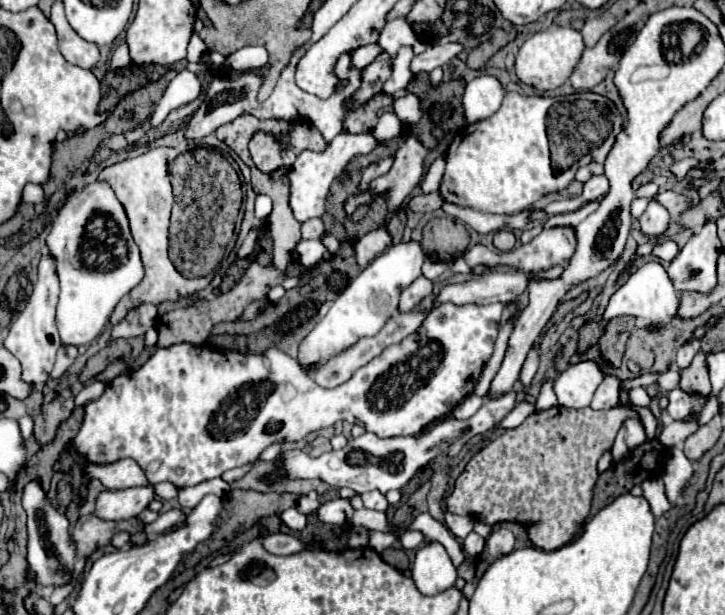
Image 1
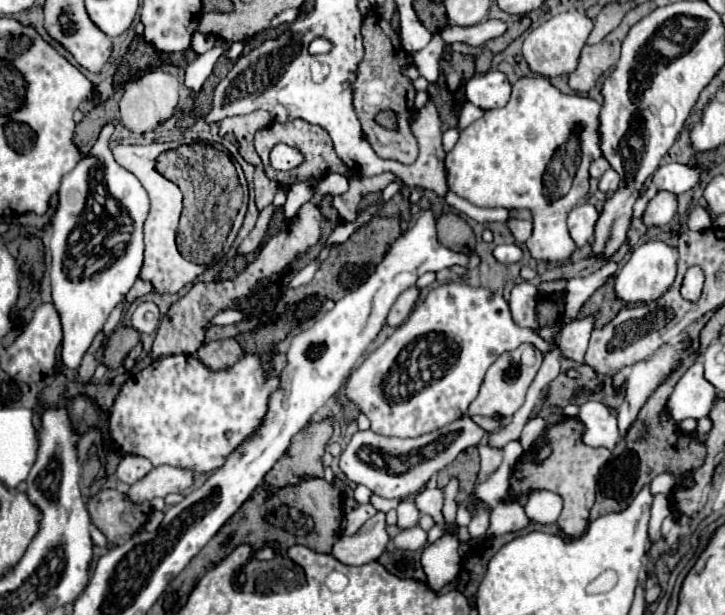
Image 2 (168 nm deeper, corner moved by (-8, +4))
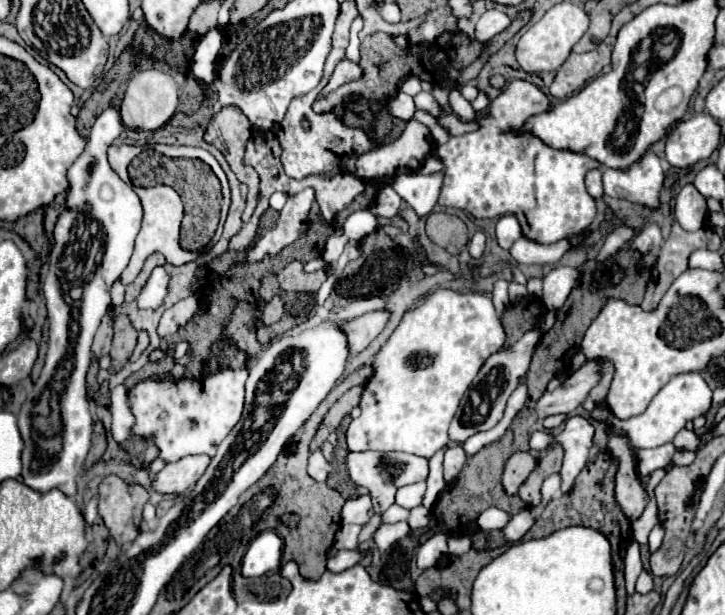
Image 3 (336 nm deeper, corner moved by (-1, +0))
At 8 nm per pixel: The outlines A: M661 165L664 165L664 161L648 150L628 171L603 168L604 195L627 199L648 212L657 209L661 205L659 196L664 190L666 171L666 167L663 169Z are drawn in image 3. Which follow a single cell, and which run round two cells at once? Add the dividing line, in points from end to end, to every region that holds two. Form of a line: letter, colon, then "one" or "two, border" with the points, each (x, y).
A: one

